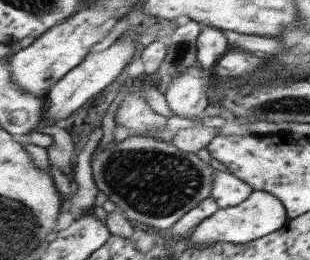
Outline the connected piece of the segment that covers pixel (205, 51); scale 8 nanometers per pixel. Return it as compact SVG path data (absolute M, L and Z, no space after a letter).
M203 26L202 33L198 40L198 64L207 72L212 73L215 62L217 62L230 47L229 40L227 40L227 36L223 34L221 28Z

